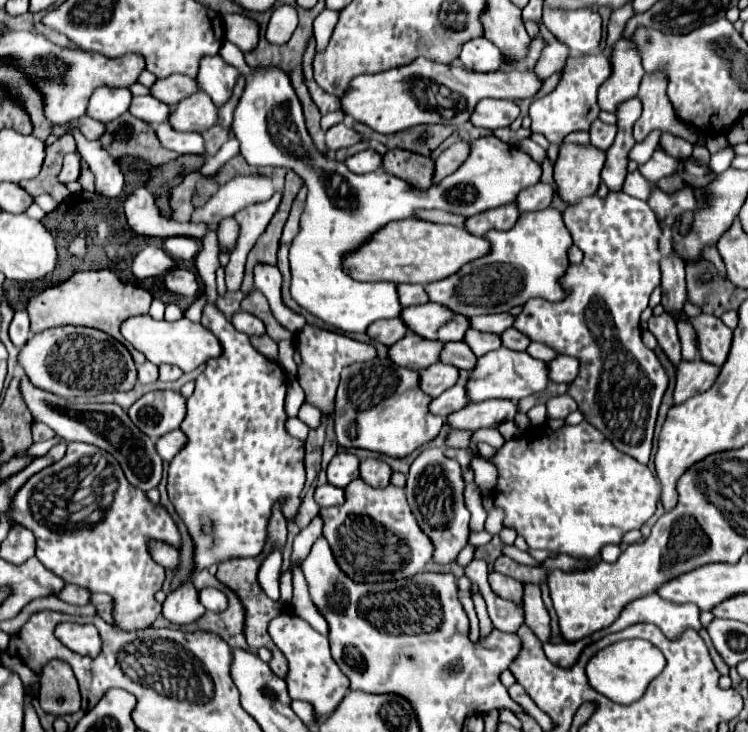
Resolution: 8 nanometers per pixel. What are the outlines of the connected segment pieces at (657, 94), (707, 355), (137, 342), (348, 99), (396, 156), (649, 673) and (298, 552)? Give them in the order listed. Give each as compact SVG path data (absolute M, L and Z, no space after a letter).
M646 74L638 98L644 104L644 112L634 126L636 142L642 142L652 130L670 132L680 138L698 138L692 126L678 122L672 114L672 104L666 98L666 78L662 74Z
M685 312L681 313L682 319L688 319L696 328L698 334L698 354L704 362L722 366L728 358L730 344L732 344L732 330L716 316L710 314L698 314L689 317Z
M134 316L128 318L122 324L122 336L140 352L146 354L146 358L152 364L174 364L182 368L184 372L192 372L210 358L222 356L220 340L202 324L194 324L188 318L180 318L176 322L168 320L154 320L152 316Z
M416 58L414 62L390 68L378 74L366 74L352 80L348 94L344 94L342 110L354 120L370 126L380 134L394 134L418 124L448 124L460 126L468 122L472 110L482 98L522 100L532 98L542 82L530 70L506 68L496 72L474 72Z
M388 150L384 156L384 170L412 182L412 186L420 186L420 190L428 188L434 178L434 160L430 156L420 156L408 150Z
M624 640L616 642L600 652L596 652L588 666L588 684L608 700L616 704L632 704L640 700L640 696L646 692L648 684L664 670L664 656L662 652L652 646L648 640Z
M314 516L312 522L294 538L294 554L292 554L294 562L302 562L304 560L304 556L308 554L312 544L322 536L322 526L324 526L322 518Z

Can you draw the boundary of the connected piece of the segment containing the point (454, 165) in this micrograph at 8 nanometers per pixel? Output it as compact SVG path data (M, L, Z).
M456 142L448 150L444 150L436 158L436 178L434 178L434 182L440 182L442 178L456 172L464 164L468 154L470 154L470 142Z

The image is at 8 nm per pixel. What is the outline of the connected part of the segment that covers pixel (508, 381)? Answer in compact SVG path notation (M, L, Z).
M500 348L494 352L488 352L486 356L478 358L476 368L472 370L470 382L466 384L468 396L472 402L482 402L482 400L490 400L490 398L508 398L518 402L520 398L530 396L528 392L540 392L548 386L550 378L548 378L548 364L542 360L532 358L528 352L518 352L518 350L510 350L510 348Z

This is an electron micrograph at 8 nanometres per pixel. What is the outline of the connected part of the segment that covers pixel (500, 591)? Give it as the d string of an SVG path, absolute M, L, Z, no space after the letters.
M490 572L488 574L488 582L492 586L492 590L500 596L500 598L506 598L506 600L512 600L516 604L522 604L522 590L524 586L520 582L516 582L514 578L508 578L504 574L496 574L496 572Z

